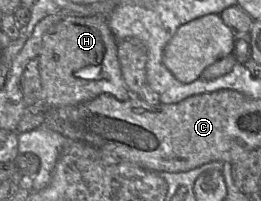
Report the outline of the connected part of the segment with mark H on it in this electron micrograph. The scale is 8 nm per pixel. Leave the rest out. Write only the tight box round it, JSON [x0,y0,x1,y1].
[16,16,132,133]

